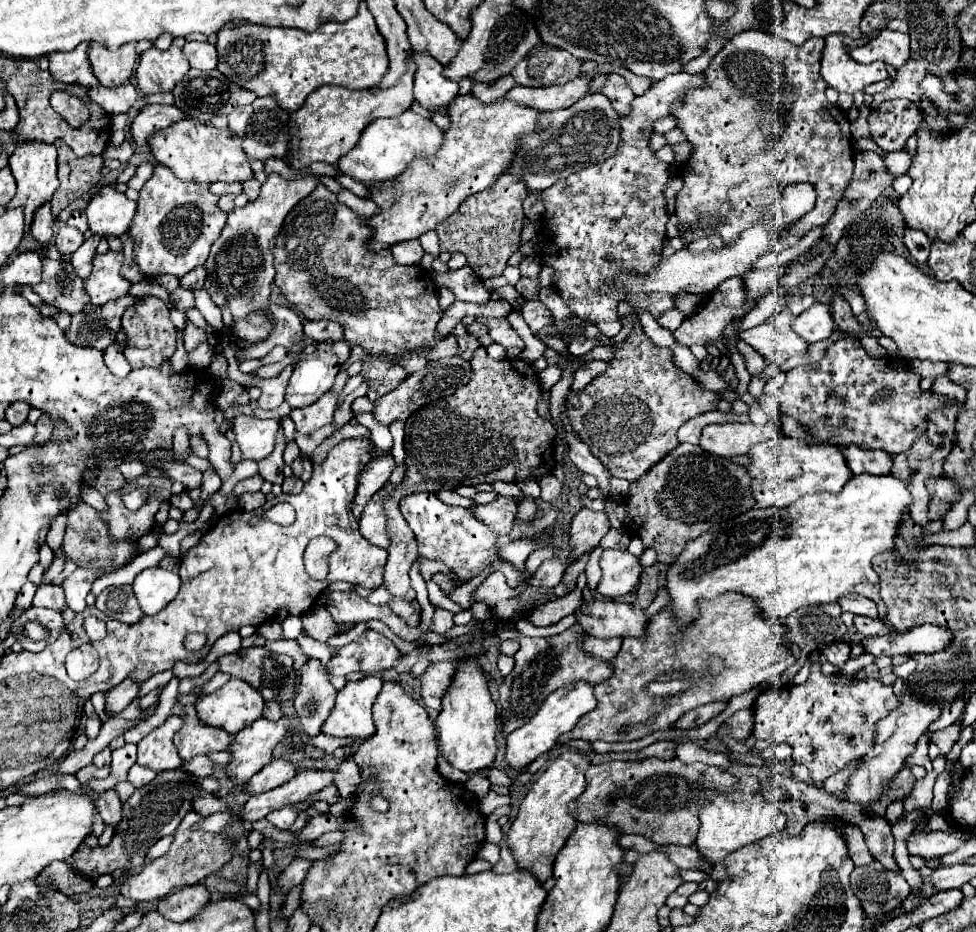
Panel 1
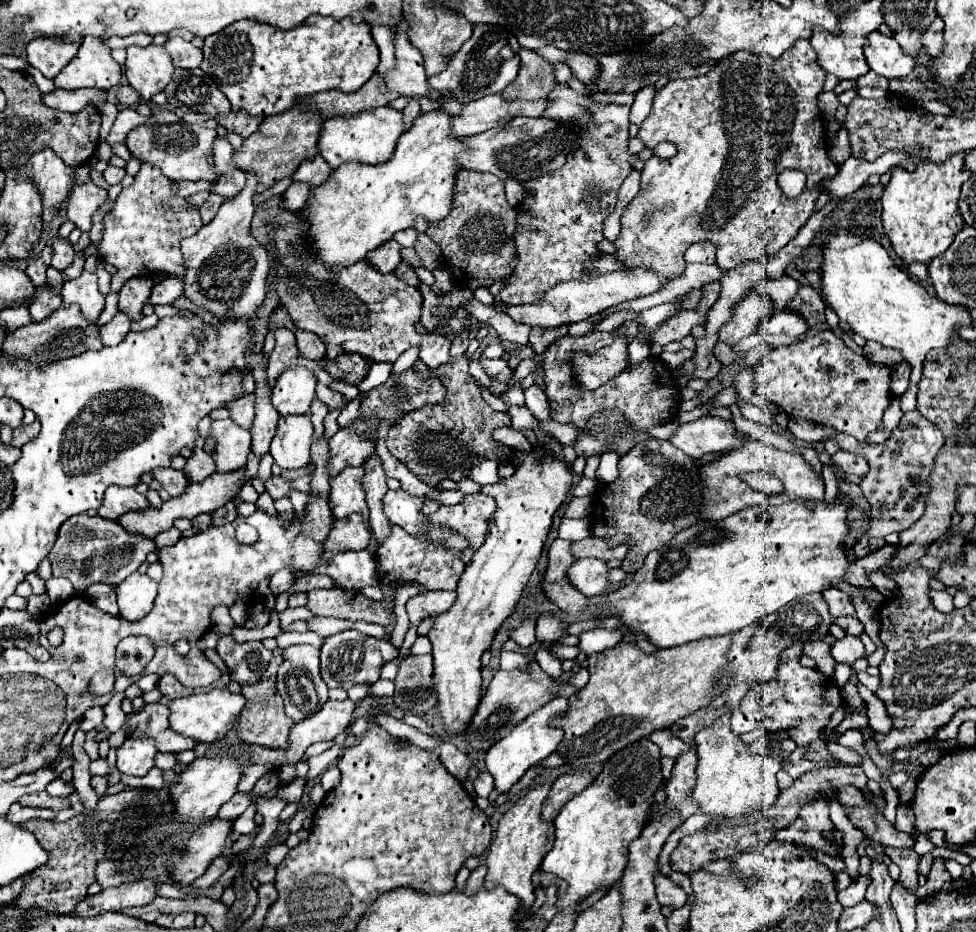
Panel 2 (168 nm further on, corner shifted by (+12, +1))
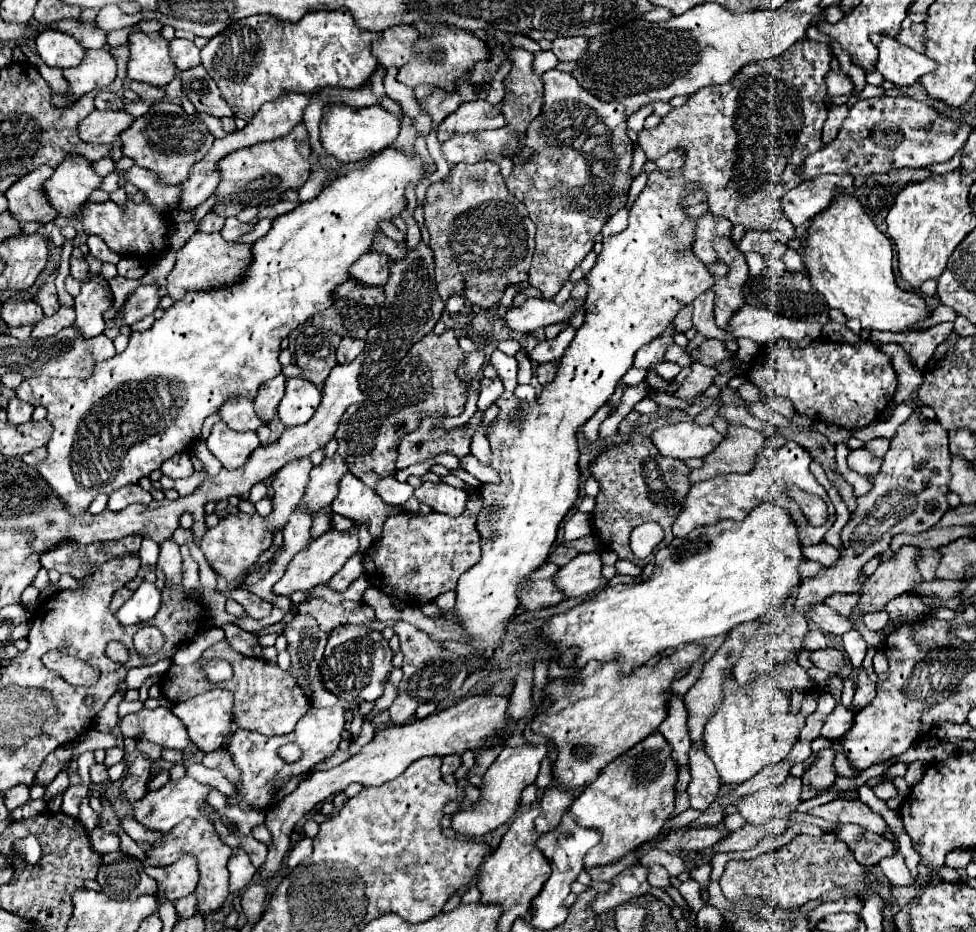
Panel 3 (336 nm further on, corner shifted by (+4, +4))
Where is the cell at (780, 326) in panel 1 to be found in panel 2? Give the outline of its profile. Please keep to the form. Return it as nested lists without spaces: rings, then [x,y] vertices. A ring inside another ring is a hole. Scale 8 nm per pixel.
[[[755,289],[749,291],[749,295],[745,295],[741,303],[737,303],[737,311],[733,311],[733,319],[725,323],[725,327],[721,327],[719,341],[733,345],[739,339],[755,333],[759,321],[769,313],[771,313],[771,305],[767,297],[759,295]]]

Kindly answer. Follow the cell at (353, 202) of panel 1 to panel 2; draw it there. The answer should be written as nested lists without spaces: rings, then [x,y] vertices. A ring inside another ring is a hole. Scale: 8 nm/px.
[[[293,182],[284,193],[283,208],[288,211],[298,211],[305,205],[313,187],[303,182]]]

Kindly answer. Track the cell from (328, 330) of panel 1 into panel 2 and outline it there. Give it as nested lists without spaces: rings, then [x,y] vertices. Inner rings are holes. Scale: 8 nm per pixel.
[[[297,331],[295,337],[297,337],[297,349],[301,351],[301,357],[311,361],[325,359],[325,345],[317,335],[309,331]]]

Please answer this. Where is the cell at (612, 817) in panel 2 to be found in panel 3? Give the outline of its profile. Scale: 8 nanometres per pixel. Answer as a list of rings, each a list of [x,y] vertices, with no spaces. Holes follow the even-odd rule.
[[[653,732],[645,740],[641,740],[639,744],[629,748],[627,752],[623,752],[621,756],[617,756],[617,760],[613,760],[613,764],[609,764],[597,776],[597,780],[591,782],[581,792],[581,796],[569,808],[569,812],[575,816],[575,822],[581,828],[597,830],[601,834],[601,842],[595,848],[591,848],[585,856],[585,870],[591,870],[595,866],[609,866],[609,864],[617,862],[619,858],[623,858],[627,852],[633,852],[639,844],[657,836],[663,822],[673,814],[675,784],[677,784],[677,764],[671,758],[669,742],[659,732]]]

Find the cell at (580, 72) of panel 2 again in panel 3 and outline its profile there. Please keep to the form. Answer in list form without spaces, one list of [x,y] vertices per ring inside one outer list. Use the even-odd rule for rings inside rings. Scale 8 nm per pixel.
[[[575,36],[575,38],[557,38],[557,40],[553,40],[551,50],[561,62],[567,62],[571,58],[581,60],[585,56],[587,48],[589,48],[589,42],[583,36]]]

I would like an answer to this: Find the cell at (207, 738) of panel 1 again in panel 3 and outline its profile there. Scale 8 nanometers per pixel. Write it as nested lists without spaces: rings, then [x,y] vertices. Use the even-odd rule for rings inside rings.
[[[155,708],[155,710],[139,710],[135,714],[127,714],[121,718],[121,732],[127,738],[133,740],[149,740],[163,748],[175,748],[185,750],[191,740],[187,734],[187,728],[177,720],[177,716],[171,714],[167,708]]]

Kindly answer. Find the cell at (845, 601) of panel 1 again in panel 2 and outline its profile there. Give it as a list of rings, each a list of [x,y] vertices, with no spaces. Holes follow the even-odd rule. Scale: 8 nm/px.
[[[829,587],[829,591],[823,591],[823,597],[829,605],[829,611],[831,615],[853,615],[855,609],[853,609],[853,603],[851,599],[847,597],[847,593],[835,589],[835,587]]]

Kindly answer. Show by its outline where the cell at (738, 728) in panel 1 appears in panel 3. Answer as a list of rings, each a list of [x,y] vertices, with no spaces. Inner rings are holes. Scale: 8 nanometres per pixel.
[[[757,678],[749,692],[741,692],[735,680],[729,680],[729,692],[725,692],[725,704],[715,712],[713,720],[705,726],[705,752],[713,760],[721,784],[737,786],[765,766],[781,762],[797,742],[797,736],[805,724],[805,716],[809,716],[817,708],[815,696],[805,696],[803,700],[803,714],[789,716],[789,698],[779,694],[775,680],[771,678]]]

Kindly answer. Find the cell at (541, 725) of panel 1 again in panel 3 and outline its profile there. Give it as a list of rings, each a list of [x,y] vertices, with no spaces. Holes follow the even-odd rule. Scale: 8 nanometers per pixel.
[[[523,744],[523,746],[503,746],[497,760],[489,766],[489,770],[485,772],[483,778],[483,786],[481,786],[481,800],[477,804],[473,804],[471,808],[467,808],[465,812],[457,812],[453,816],[451,826],[471,838],[479,838],[485,832],[495,830],[497,826],[505,824],[515,810],[519,808],[519,796],[521,790],[535,782],[537,774],[539,774],[539,766],[543,762],[543,758],[549,754],[549,744]]]

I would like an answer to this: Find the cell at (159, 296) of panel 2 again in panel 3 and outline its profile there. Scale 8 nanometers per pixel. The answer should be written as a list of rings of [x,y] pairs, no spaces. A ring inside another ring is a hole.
[[[155,284],[139,286],[123,306],[123,324],[127,326],[135,324],[137,320],[153,314],[157,306],[159,306],[159,286]]]

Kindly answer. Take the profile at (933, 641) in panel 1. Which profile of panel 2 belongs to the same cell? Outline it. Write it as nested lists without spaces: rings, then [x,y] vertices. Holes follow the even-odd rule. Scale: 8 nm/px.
[[[847,635],[845,639],[841,641],[835,641],[831,645],[831,657],[837,661],[837,663],[847,663],[847,665],[853,665],[859,657],[865,655],[865,647],[861,643],[859,637],[853,637],[853,635]]]

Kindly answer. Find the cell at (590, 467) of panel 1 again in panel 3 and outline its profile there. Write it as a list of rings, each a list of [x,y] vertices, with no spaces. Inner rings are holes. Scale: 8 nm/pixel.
[[[551,362],[541,364],[541,366],[537,368],[537,380],[539,380],[539,384],[541,384],[541,386],[545,386],[545,384],[553,382],[555,374],[557,374],[557,368],[553,368],[553,364],[551,364]]]

